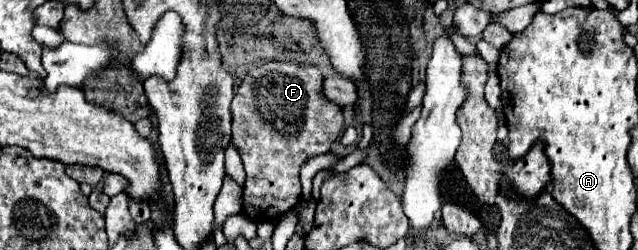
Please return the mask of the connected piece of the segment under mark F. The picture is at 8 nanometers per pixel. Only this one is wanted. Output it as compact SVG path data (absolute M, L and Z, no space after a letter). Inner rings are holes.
M267 61L253 65L243 77L233 103L233 139L241 153L245 165L245 185L243 185L243 215L255 223L275 221L283 213L291 211L301 199L299 171L315 155L327 153L337 141L343 129L341 107L327 99L323 93L323 77L315 67L297 67L295 63Z

